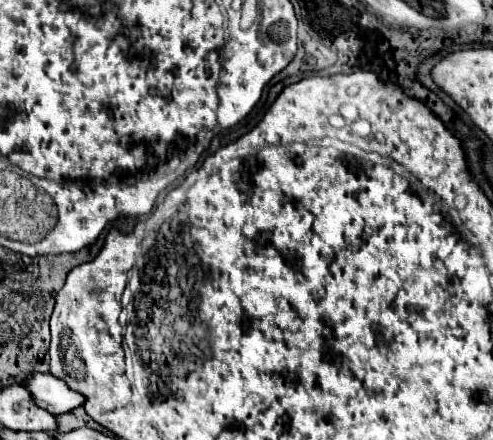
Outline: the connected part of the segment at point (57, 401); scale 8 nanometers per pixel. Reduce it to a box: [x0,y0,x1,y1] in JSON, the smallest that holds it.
[24,372,84,414]

